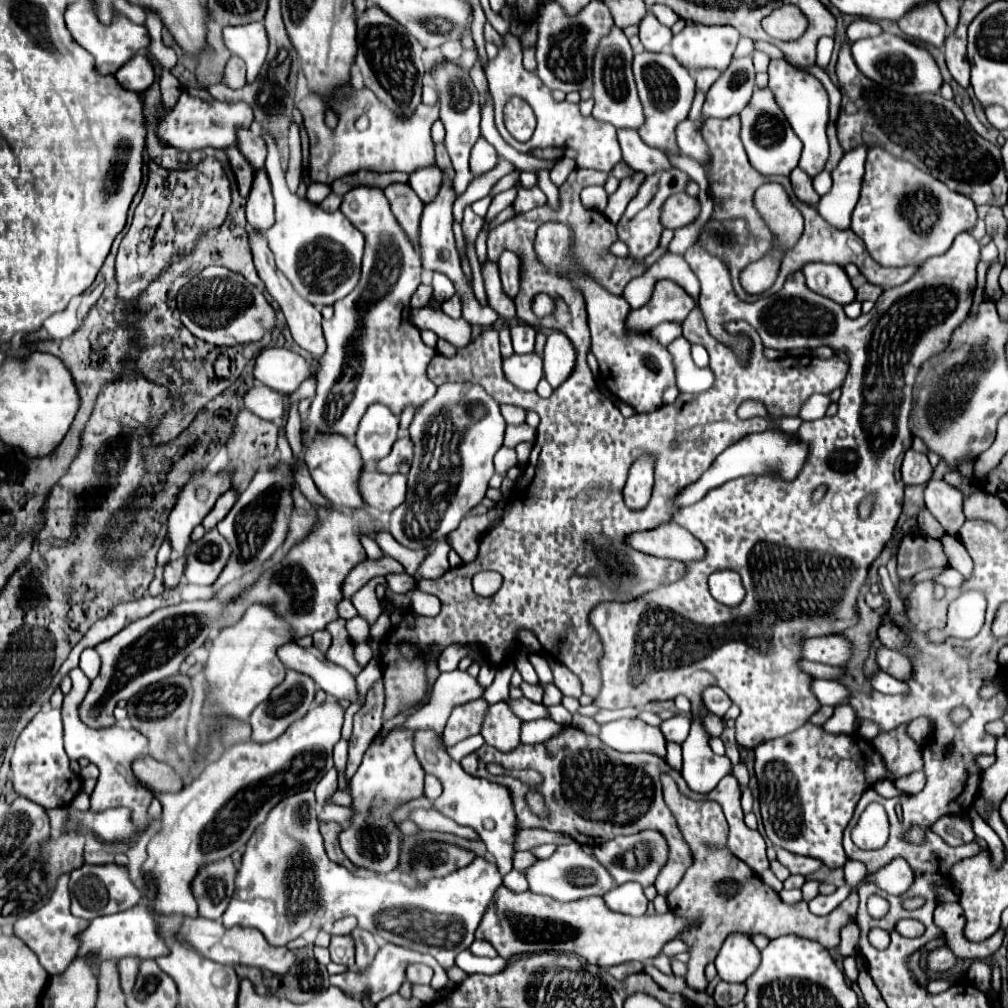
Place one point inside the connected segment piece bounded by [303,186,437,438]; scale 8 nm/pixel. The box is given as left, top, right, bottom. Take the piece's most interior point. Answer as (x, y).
(373, 354)

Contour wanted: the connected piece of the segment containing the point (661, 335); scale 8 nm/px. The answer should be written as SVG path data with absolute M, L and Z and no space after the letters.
M665 322L665 324L659 324L657 328L651 330L651 334L653 334L663 346L667 346L667 344L673 342L675 338L679 338L681 332L683 332L683 328L681 328L681 324L677 324L677 322Z

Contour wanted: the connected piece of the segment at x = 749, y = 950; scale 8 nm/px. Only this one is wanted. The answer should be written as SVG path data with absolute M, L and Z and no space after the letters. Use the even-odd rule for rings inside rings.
M731 932L715 958L719 978L725 982L745 982L761 962L761 952L751 940L751 934Z

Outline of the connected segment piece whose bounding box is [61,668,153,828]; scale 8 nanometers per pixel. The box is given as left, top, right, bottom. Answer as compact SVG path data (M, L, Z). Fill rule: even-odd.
M81 668L71 670L69 676L73 680L73 688L69 690L69 694L65 694L63 708L61 708L63 728L65 728L65 752L67 752L67 756L71 760L87 758L101 772L98 777L98 783L90 795L90 809L93 812L103 812L107 808L117 808L117 806L129 808L133 824L139 826L139 828L145 828L149 824L147 808L149 808L149 804L153 800L153 792L149 788L141 786L141 782L137 782L137 778L135 778L135 774L131 770L131 764L133 764L133 760L137 756L141 756L147 750L147 738L141 732L137 732L133 728L125 730L119 724L113 724L111 728L101 728L101 730L93 730L89 726L85 726L81 722L81 718L79 718L79 704L83 702L91 682L81 672Z

